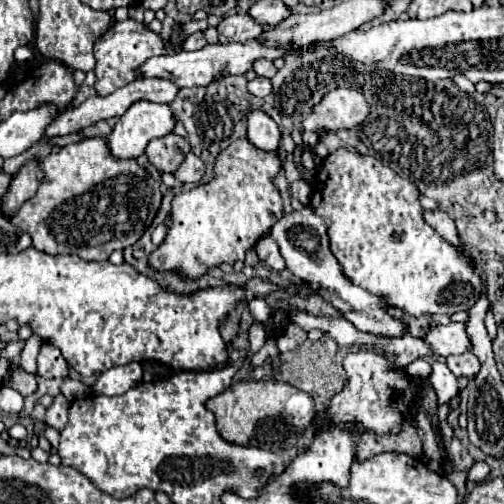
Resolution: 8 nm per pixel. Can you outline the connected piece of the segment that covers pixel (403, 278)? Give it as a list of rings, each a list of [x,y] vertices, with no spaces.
[[[336,150],[328,158],[312,182],[310,208],[324,218],[330,236],[330,248],[338,258],[344,274],[358,286],[380,294],[390,306],[402,308],[412,316],[422,314],[454,314],[460,310],[470,310],[478,296],[486,294],[486,280],[482,270],[470,260],[464,246],[454,246],[438,232],[428,226],[422,218],[422,206],[418,202],[418,188],[398,176],[392,168],[384,166],[372,156],[352,154],[348,150]]]

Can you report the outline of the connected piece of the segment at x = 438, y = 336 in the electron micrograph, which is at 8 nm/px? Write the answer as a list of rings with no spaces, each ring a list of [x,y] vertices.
[[[450,322],[446,326],[434,324],[430,326],[430,332],[424,340],[432,346],[434,354],[444,358],[472,350],[470,336],[466,336],[466,324],[456,324],[456,322]]]

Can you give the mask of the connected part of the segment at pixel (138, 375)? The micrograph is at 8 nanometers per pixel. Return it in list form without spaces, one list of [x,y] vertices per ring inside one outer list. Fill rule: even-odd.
[[[138,362],[114,366],[96,380],[96,384],[92,386],[92,392],[106,394],[106,396],[118,396],[122,392],[128,392],[140,380],[142,380],[142,366]]]

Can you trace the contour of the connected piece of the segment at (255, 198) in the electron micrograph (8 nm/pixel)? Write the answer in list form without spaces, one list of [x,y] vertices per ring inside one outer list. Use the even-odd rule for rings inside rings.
[[[240,138],[232,142],[220,156],[216,158],[214,166],[214,180],[204,186],[196,186],[190,192],[182,192],[172,200],[172,224],[170,230],[164,238],[164,242],[148,256],[148,266],[154,272],[162,270],[172,270],[178,272],[182,280],[188,278],[202,278],[208,274],[210,268],[216,268],[220,264],[234,264],[238,260],[244,260],[246,252],[254,248],[254,244],[270,234],[270,228],[284,216],[284,206],[282,206],[282,196],[278,188],[272,184],[272,178],[276,176],[280,168],[280,160],[276,152],[262,152],[254,148],[246,138]]]

